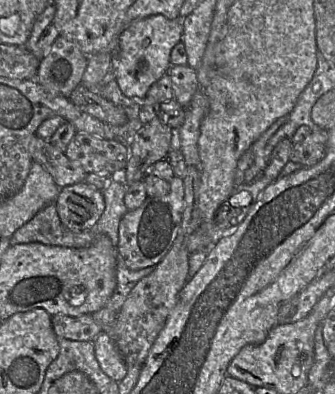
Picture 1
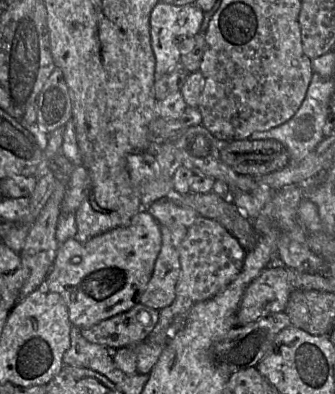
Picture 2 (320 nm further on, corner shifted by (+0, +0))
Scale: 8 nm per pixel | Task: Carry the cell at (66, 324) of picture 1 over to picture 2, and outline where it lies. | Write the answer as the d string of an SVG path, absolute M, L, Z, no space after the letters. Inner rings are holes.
M137 303L131 309L88 327L81 328L82 336L89 342L109 349L134 346L142 342L154 330L159 310Z

